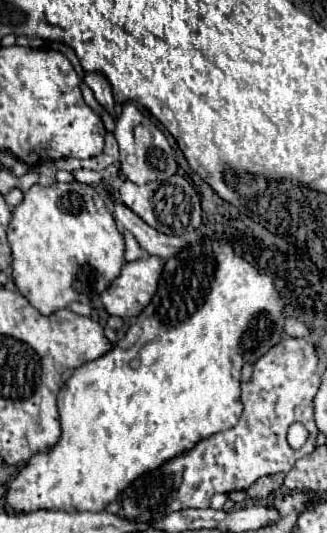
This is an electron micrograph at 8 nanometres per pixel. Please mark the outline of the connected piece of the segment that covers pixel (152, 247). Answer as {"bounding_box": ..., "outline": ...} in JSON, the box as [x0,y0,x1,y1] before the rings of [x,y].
{"bounding_box":[113,201,187,259],"outline":[[[113,201],[113,213],[115,213],[115,219],[121,225],[121,229],[129,231],[137,239],[141,249],[145,249],[149,255],[165,259],[165,257],[171,257],[173,253],[177,253],[177,249],[181,249],[181,245],[187,245],[181,237],[165,235],[165,233],[149,227],[139,215],[135,215],[121,201]]]}

